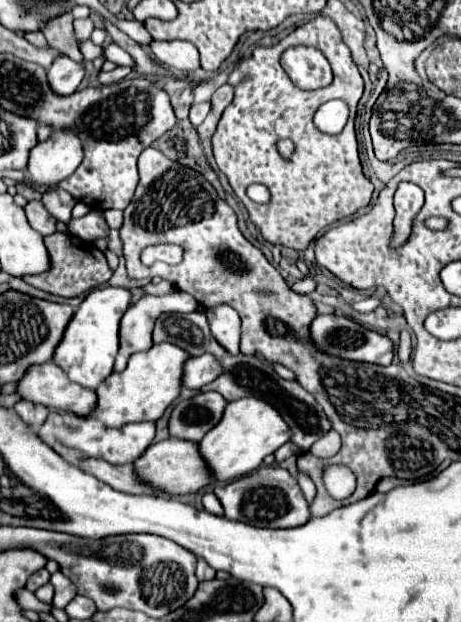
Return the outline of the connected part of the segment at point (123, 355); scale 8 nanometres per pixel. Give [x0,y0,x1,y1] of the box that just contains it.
[114,289,198,372]

